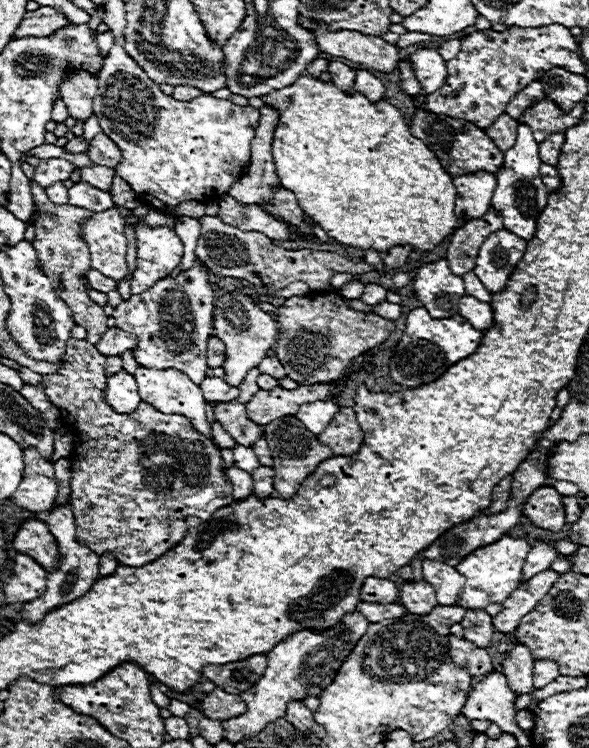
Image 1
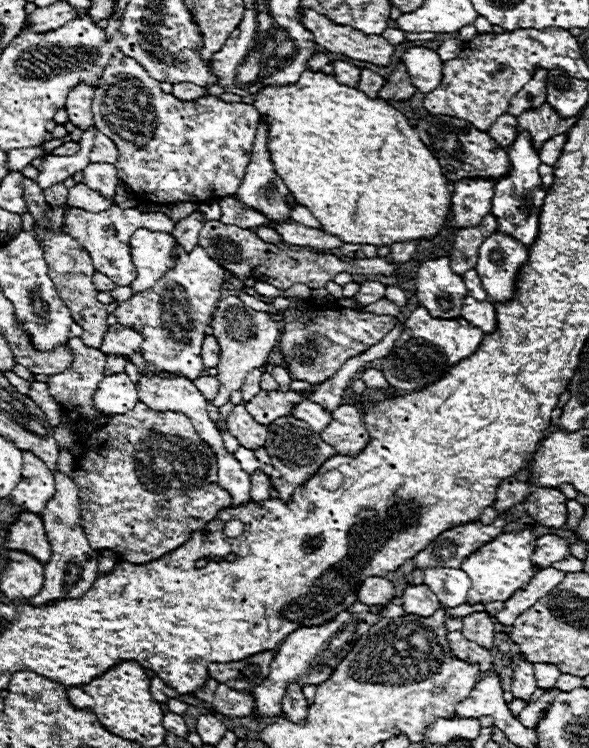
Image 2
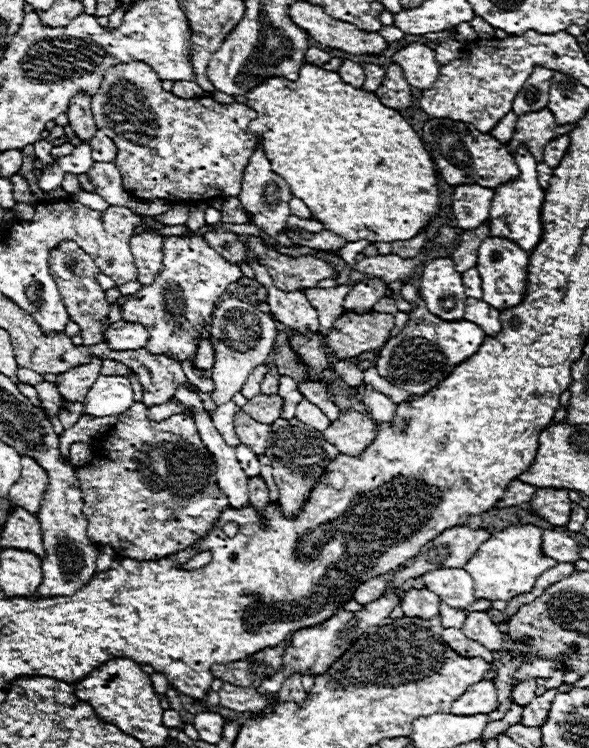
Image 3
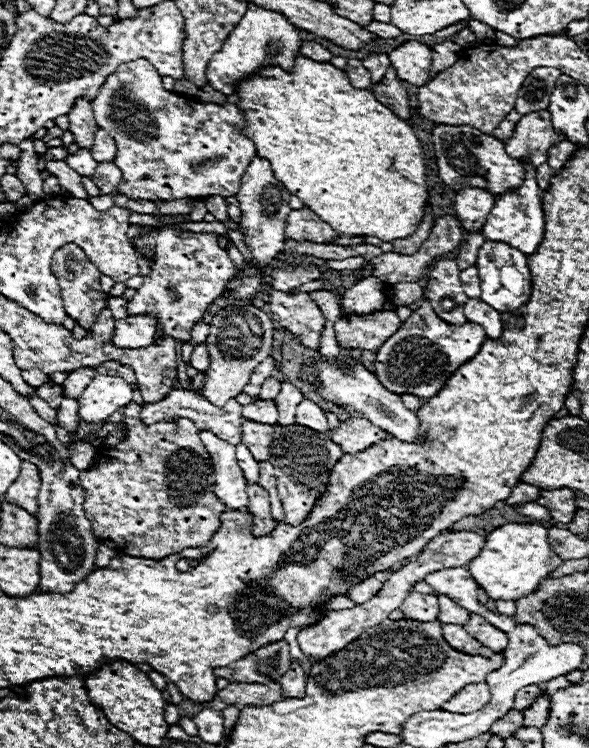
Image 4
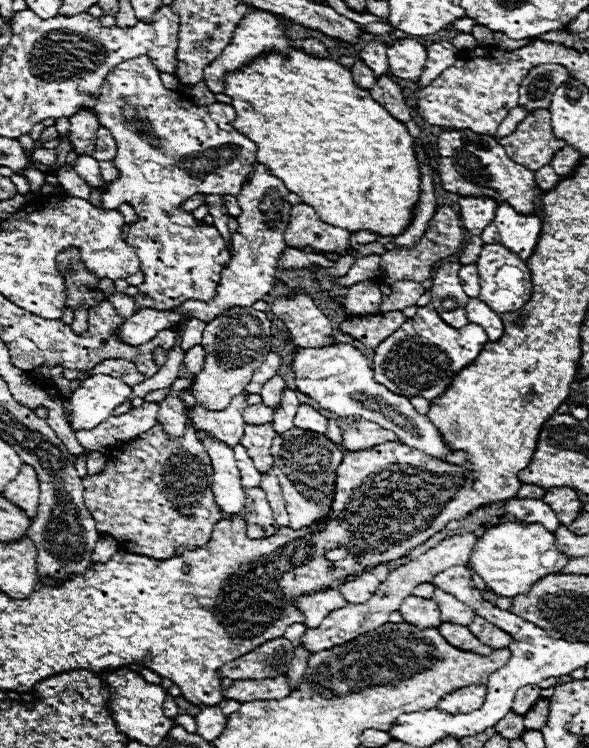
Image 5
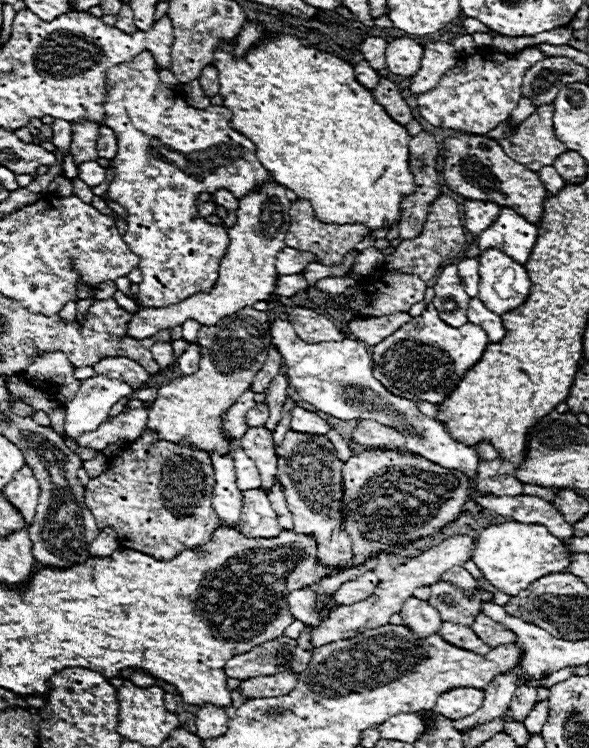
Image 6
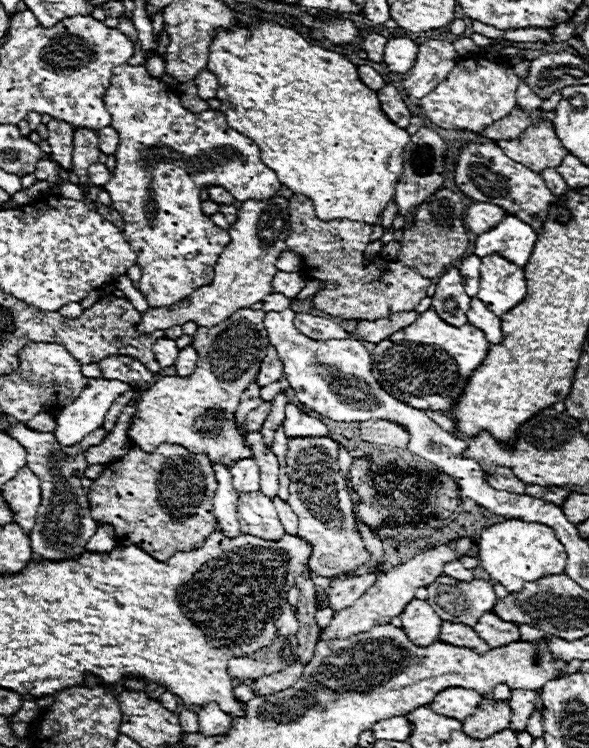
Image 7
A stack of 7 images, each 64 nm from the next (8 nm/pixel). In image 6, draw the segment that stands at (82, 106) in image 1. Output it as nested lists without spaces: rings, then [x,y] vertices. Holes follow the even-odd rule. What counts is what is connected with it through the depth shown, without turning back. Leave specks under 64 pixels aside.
[[[90,122],[72,124],[72,144],[70,144],[70,156],[74,158],[74,164],[80,166],[88,160],[98,160],[96,150],[98,140],[98,126]]]

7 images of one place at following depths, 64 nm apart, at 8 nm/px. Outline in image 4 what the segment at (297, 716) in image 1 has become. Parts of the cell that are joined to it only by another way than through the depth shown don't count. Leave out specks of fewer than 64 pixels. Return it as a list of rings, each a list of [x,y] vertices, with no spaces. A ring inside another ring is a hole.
[[[292,660],[290,670],[280,678],[282,680],[282,690],[286,698],[294,698],[294,696],[304,696],[304,686],[306,686],[306,676],[304,676],[304,668],[298,660]]]

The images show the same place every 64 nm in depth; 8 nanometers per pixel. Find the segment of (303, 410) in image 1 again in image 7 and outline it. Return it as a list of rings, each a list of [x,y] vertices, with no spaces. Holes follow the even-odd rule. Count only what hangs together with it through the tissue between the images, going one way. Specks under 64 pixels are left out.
[[[286,404],[286,418],[282,422],[286,438],[306,438],[306,436],[326,436],[328,428],[318,418],[312,418],[304,412],[300,412],[294,404]]]

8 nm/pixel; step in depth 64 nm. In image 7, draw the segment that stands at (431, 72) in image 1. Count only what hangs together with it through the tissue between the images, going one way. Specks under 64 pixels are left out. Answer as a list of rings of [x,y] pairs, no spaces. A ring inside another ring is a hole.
[[[390,38],[386,48],[384,48],[384,62],[390,72],[404,74],[410,70],[410,66],[416,60],[418,44],[412,42],[410,38]]]

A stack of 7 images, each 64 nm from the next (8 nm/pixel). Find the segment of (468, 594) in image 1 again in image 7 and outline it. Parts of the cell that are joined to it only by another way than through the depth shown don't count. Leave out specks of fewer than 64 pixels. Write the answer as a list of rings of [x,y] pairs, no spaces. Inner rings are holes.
[[[508,518],[486,528],[480,536],[478,546],[482,568],[490,574],[492,580],[500,582],[508,592],[522,590],[526,582],[552,574],[562,574],[568,560],[564,546],[560,544],[556,532],[550,526],[540,522],[524,522],[518,518]]]

